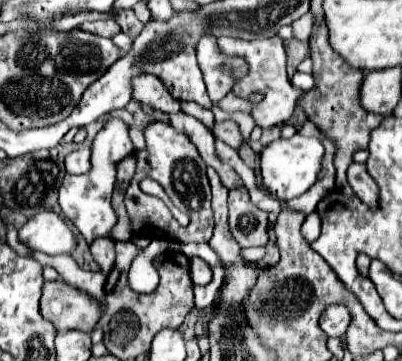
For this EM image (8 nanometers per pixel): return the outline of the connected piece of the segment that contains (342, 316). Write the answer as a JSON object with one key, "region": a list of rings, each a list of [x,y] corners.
{"region":[[[330,304],[320,316],[320,328],[326,332],[326,336],[342,336],[350,320],[352,316],[344,304]]]}

